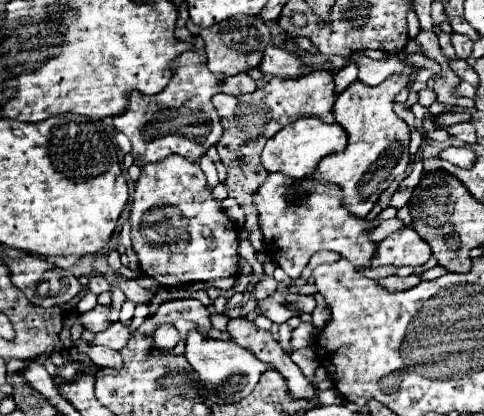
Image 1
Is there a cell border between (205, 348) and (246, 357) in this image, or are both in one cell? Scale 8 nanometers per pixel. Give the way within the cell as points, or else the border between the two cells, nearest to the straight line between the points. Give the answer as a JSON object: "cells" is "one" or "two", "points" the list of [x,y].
{"cells":"one","points":[[220,360]]}

